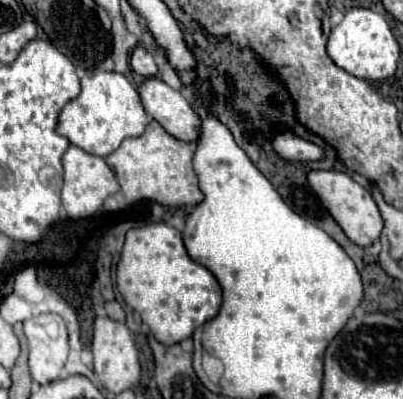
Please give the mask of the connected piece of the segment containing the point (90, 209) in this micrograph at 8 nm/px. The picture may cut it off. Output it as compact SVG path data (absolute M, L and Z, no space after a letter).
M70 146L62 156L64 166L64 188L62 188L62 204L70 218L80 220L99 212L104 212L104 202L110 194L120 190L120 184L114 176L114 170L106 164L106 157L94 156L84 152L78 146Z

